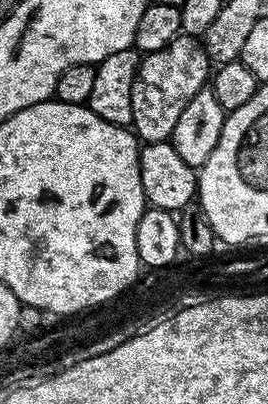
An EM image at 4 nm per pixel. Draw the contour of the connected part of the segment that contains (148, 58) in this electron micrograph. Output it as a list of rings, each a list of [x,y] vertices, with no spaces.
[[[177,35],[164,49],[156,49],[156,53],[146,55],[138,64],[138,76],[132,85],[132,130],[143,144],[167,142],[176,129],[176,121],[180,121],[180,113],[184,113],[184,105],[200,93],[202,87],[207,86],[212,75],[212,62],[205,51],[201,38],[192,35]]]

